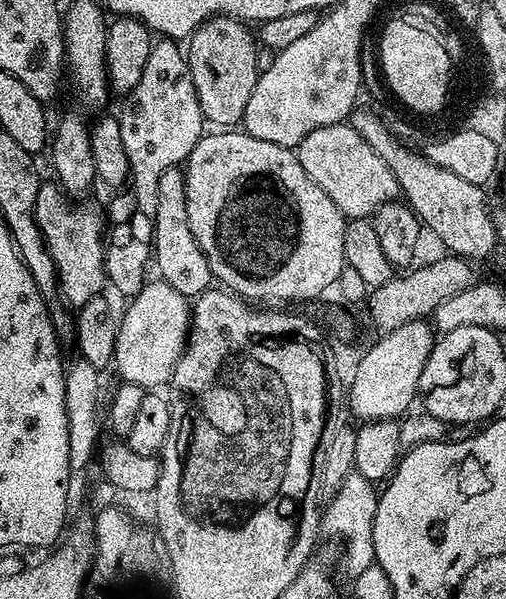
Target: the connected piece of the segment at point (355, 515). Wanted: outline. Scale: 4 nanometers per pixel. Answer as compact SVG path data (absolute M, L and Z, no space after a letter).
M349 473L347 479L338 487L336 493L331 494L329 503L323 510L320 519L320 528L323 536L337 537L344 544L344 554L340 557L340 569L348 576L355 579L365 571L366 567L374 564L374 515L376 514L376 502L378 489L373 482L368 481L360 473Z

